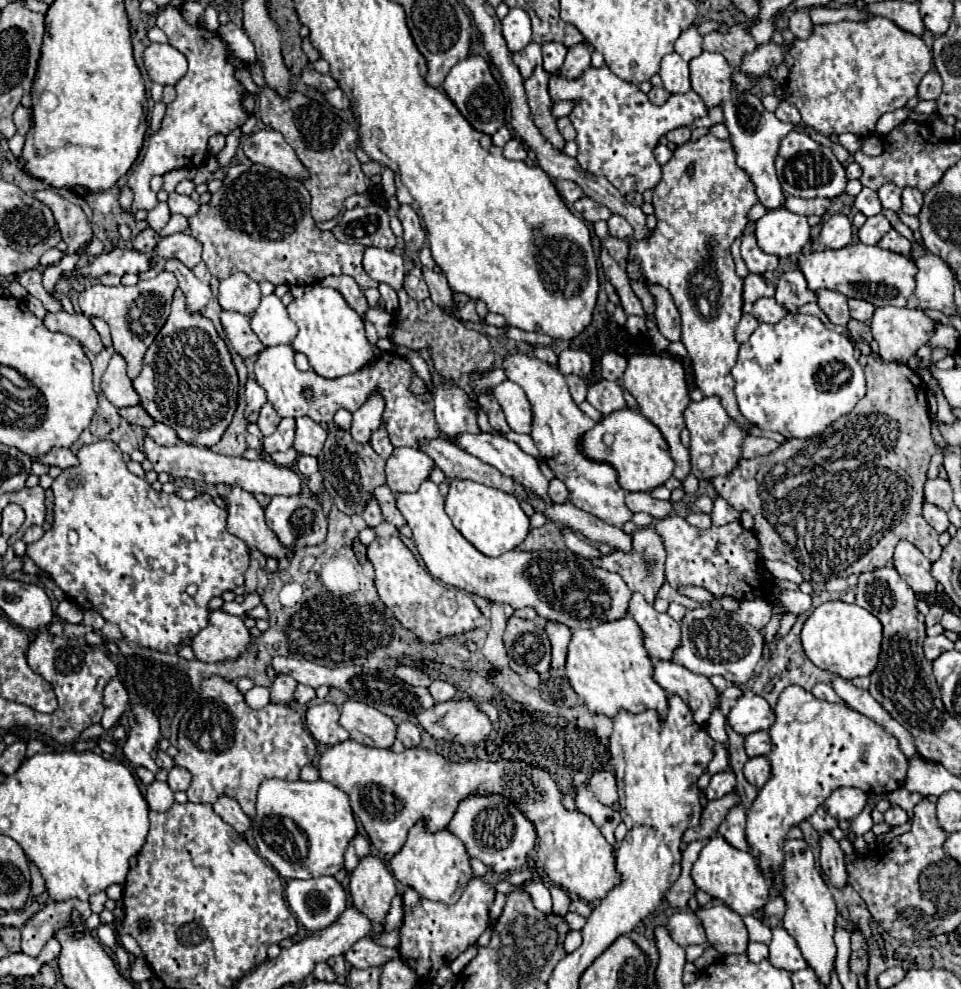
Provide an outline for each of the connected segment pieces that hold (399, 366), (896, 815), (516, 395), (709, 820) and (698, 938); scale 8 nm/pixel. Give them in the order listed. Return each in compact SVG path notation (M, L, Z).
M270 346L260 352L260 356L254 362L254 374L258 384L266 390L268 402L274 406L278 416L282 418L298 418L298 416L308 416L314 422L332 422L334 414L340 408L346 408L354 412L360 408L368 394L374 388L380 388L386 400L386 410L384 410L384 420L388 420L388 436L394 446L412 446L416 448L416 442L426 438L440 438L438 424L434 420L434 402L430 392L422 396L410 394L410 378L412 378L412 366L400 358L394 352L384 352L378 356L370 366L358 370L356 374L348 374L342 378L322 378L314 370L300 372L294 366L294 350L290 346Z
M892 806L890 810L884 812L884 822L888 826L900 826L900 824L906 824L908 822L908 816L906 816L906 812L902 808Z
M504 380L502 384L494 388L494 396L506 414L508 426L518 434L530 434L532 432L532 410L524 396L524 390L518 384Z
M728 794L724 798L718 798L718 800L710 800L706 804L706 808L702 810L702 818L700 818L700 824L694 826L694 828L688 828L682 836L682 842L684 844L690 844L694 840L702 840L702 838L708 838L708 836L714 836L720 822L726 818L728 810L736 804L736 796Z
M692 910L676 912L676 914L668 920L668 926L670 926L672 940L674 940L676 944L680 944L682 948L688 948L688 946L692 946L692 944L706 944L704 928L702 928L700 920L696 918L696 914L694 914Z

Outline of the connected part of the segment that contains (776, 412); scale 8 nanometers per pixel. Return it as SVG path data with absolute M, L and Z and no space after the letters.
M786 314L776 324L760 324L740 346L732 376L736 380L734 390L740 414L754 426L780 432L784 438L808 438L824 432L826 426L848 414L866 392L864 372L854 358L854 348L848 338L828 328L820 318L808 314Z

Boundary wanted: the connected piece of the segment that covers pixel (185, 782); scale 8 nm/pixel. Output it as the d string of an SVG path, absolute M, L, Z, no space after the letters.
M172 768L170 772L168 772L168 786L170 786L170 790L172 792L178 792L178 790L186 790L188 786L190 786L190 774L188 774L188 770L184 770L184 768Z

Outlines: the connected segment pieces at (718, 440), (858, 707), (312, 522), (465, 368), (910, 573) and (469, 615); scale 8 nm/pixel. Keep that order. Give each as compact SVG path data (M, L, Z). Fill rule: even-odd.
M710 396L704 398L700 402L690 402L688 408L684 410L684 420L686 420L686 428L690 430L690 454L692 454L692 468L694 474L698 478L712 478L712 476L720 476L720 474L728 474L736 462L740 460L740 450L742 450L742 442L744 442L744 432L740 430L740 426L726 414L724 406L720 404L718 396ZM702 454L708 454L712 458L712 466L708 470L700 470L696 468L698 458Z
M834 676L832 682L830 682L830 686L834 688L834 692L836 692L852 710L856 710L856 712L872 718L874 722L882 724L890 734L894 734L894 736L900 740L900 748L902 748L902 752L904 752L908 758L918 756L912 736L870 696L868 690L860 690L860 688L856 688L850 680L844 680L844 678L840 678L840 676Z
M308 486L298 496L272 496L272 502L266 508L266 524L284 546L314 546L320 544L326 536L324 510L320 506L320 500L310 494Z
M398 290L398 300L400 300L400 306L394 312L394 322L392 322L394 332L390 336L390 342L394 346L404 346L414 352L430 348L434 368L446 380L458 380L462 374L494 370L494 352L484 334L464 328L460 320L446 316L438 306L432 304L430 298L418 302L418 300L412 300L404 290Z
M906 540L898 542L894 552L894 568L916 594L930 594L936 590L936 580L930 574L930 566L932 564L914 544Z
M376 538L368 546L368 560L374 566L374 586L386 608L392 610L396 620L410 630L418 640L426 644L436 644L442 638L460 636L476 630L476 618L480 610L476 608L472 596L464 590L456 590L438 582L424 566L418 564L414 554L402 544L400 538Z

